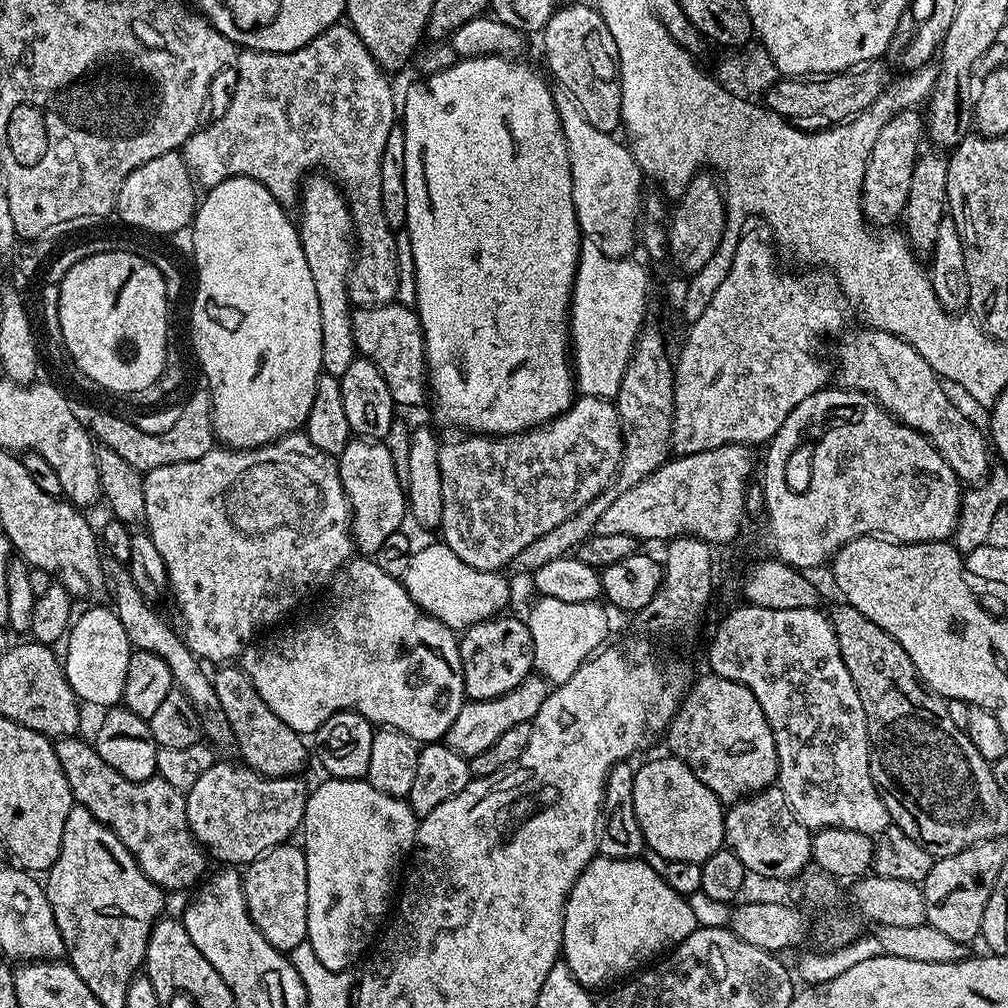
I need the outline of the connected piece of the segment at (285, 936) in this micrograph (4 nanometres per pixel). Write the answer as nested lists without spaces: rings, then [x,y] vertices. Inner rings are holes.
[[[285,842],[243,869],[244,897],[254,926],[279,952],[288,954],[308,939],[308,883],[303,847]]]

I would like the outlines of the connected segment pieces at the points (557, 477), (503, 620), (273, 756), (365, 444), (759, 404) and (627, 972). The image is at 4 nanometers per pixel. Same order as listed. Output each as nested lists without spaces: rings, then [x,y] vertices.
[[[581,395],[556,419],[515,436],[493,438],[468,434],[465,437],[449,444],[441,443],[438,450],[438,470],[442,472],[440,528],[444,532],[443,543],[462,562],[478,571],[496,572],[511,565],[512,559],[526,550],[534,538],[542,538],[542,534],[566,522],[570,514],[578,514],[582,506],[598,498],[615,478],[624,453],[624,431],[616,405],[600,396]]]
[[[497,615],[495,618],[481,620],[463,633],[460,640],[460,657],[462,658],[462,670],[464,671],[464,695],[468,700],[489,700],[498,698],[518,682],[522,682],[528,676],[533,675],[534,669],[534,638],[530,638],[530,630],[523,619],[516,616]]]
[[[243,667],[217,668],[220,669],[212,676],[214,694],[218,694],[218,702],[222,702],[222,714],[226,714],[226,722],[230,722],[234,748],[240,751],[239,759],[262,776],[294,776],[303,773],[308,756],[310,760],[309,745],[308,748],[304,745],[305,737],[290,730],[290,726],[286,726],[286,722],[282,722],[282,718],[278,718],[278,714],[274,714],[266,702],[262,702],[262,694],[254,690],[254,682],[250,682]]]
[[[353,438],[338,457],[338,474],[342,478],[342,486],[346,490],[348,504],[352,507],[352,542],[355,551],[360,554],[375,554],[378,546],[389,534],[401,531],[403,520],[406,520],[406,489],[398,484],[394,472],[390,450],[383,442],[367,438]]]
[[[751,228],[741,231],[740,241],[734,250],[732,265],[722,282],[722,286],[718,286],[714,298],[710,298],[710,306],[706,306],[706,310],[702,310],[702,318],[691,321],[687,325],[688,337],[685,338],[684,345],[680,348],[680,357],[677,355],[674,360],[676,384],[674,386],[674,406],[672,407],[672,452],[681,456],[693,456],[699,452],[714,450],[718,446],[726,446],[727,444],[767,445],[768,441],[775,436],[776,431],[782,426],[782,422],[786,422],[786,418],[790,418],[790,410],[794,410],[794,406],[798,406],[798,402],[810,398],[810,394],[820,391],[829,383],[828,372],[830,376],[830,368],[829,365],[827,368],[820,361],[820,356],[816,353],[816,339],[826,335],[827,332],[838,331],[847,322],[848,312],[850,316],[849,302],[831,271],[783,272],[779,262],[776,261],[777,249],[774,247],[769,233],[767,231],[764,231],[765,233],[759,232],[758,229]]]
[[[597,854],[570,890],[564,907],[562,960],[583,988],[603,989],[631,977],[641,966],[675,948],[698,927],[687,899],[670,890],[663,875],[646,861]]]

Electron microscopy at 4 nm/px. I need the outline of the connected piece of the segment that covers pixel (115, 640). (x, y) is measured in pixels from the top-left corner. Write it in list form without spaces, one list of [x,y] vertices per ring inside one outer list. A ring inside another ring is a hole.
[[[88,608],[75,617],[74,623],[66,637],[68,653],[63,653],[64,673],[74,690],[77,700],[85,705],[93,704],[99,710],[107,710],[119,705],[124,698],[126,686],[126,666],[130,666],[130,654],[134,651],[132,643],[126,638],[126,630],[122,630],[122,622],[115,611],[108,608]]]

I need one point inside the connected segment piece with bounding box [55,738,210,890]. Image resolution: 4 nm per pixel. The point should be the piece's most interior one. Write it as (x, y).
(149, 817)

